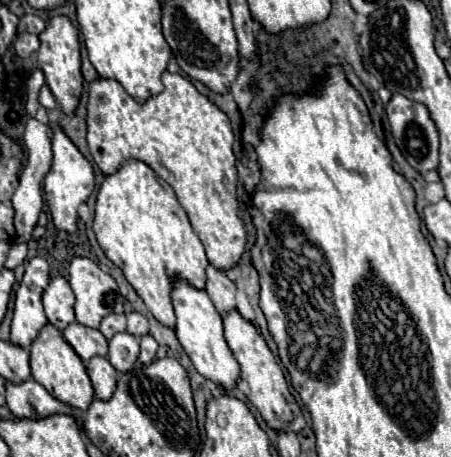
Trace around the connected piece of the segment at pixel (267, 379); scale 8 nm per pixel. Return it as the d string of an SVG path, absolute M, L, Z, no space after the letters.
M236 310L228 312L224 316L224 336L226 336L226 342L228 342L234 358L240 364L242 380L250 388L250 402L256 406L256 410L260 412L260 416L264 418L268 428L272 428L276 432L300 432L306 426L302 410L288 390L288 382L284 380L282 368L276 364L270 348L266 346L264 338L256 332L254 324L244 320Z

